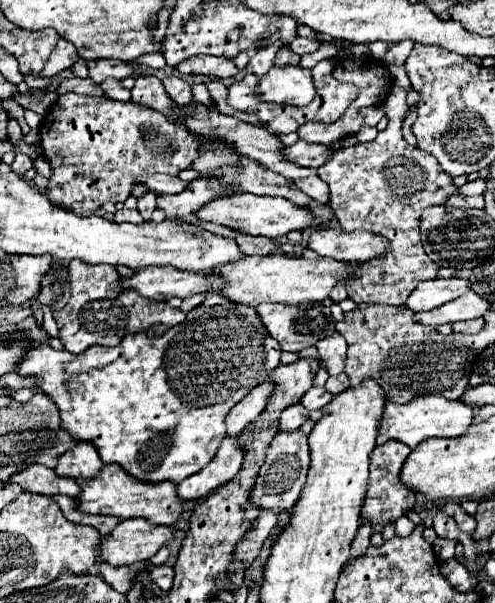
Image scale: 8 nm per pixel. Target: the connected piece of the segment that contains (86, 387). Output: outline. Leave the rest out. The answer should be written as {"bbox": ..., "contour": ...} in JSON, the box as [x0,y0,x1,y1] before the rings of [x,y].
{"bbox":[16,294,280,484],"contour":[[[208,294],[204,304],[194,308],[192,312],[188,312],[186,322],[178,324],[174,328],[170,328],[166,334],[150,338],[146,332],[138,332],[138,334],[128,334],[124,336],[124,340],[114,346],[114,348],[104,348],[104,346],[92,346],[82,354],[70,354],[68,350],[54,350],[52,346],[42,344],[40,348],[32,348],[32,352],[28,352],[28,356],[24,356],[24,360],[20,360],[20,364],[16,366],[16,374],[20,376],[32,376],[36,378],[36,388],[40,392],[44,392],[46,396],[52,398],[52,402],[56,404],[58,412],[60,412],[60,426],[76,440],[76,442],[90,442],[96,446],[100,458],[104,464],[120,464],[130,476],[134,476],[140,482],[148,482],[148,484],[158,484],[160,480],[172,480],[174,484],[180,484],[186,476],[192,476],[196,472],[200,472],[218,452],[220,442],[226,436],[226,424],[224,418],[226,414],[258,384],[262,384],[264,380],[268,380],[268,374],[280,364],[280,346],[276,344],[276,340],[266,332],[266,328],[260,322],[260,316],[256,314],[254,308],[248,308],[244,304],[234,304],[230,300],[226,300],[220,294]]]}

